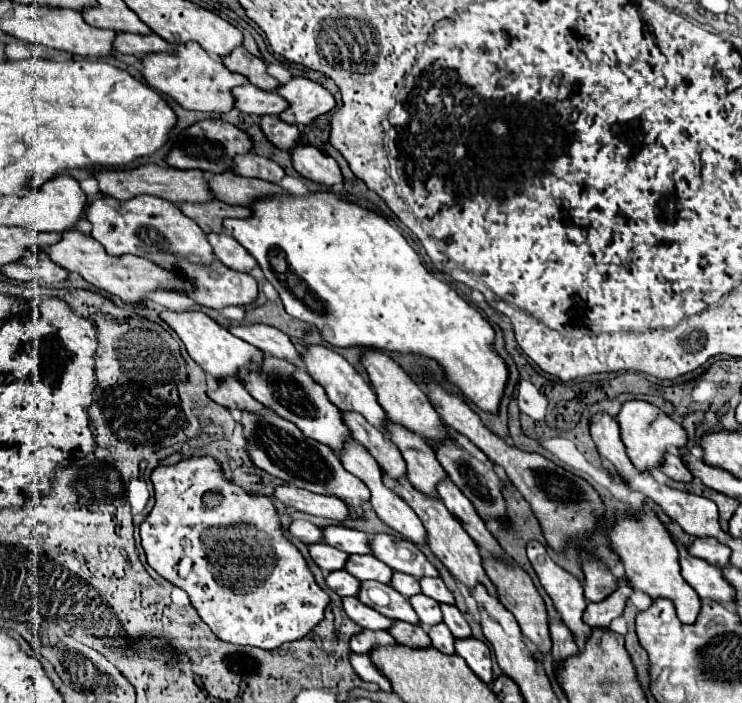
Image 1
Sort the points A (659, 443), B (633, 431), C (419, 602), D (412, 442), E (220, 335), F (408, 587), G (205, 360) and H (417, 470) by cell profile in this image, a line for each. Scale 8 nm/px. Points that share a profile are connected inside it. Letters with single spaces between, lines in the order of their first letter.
A B
C
D H
E G
F

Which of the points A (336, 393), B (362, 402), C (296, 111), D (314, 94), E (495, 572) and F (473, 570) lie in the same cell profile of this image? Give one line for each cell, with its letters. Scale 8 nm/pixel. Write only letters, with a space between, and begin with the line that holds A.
A B
C D
E
F

